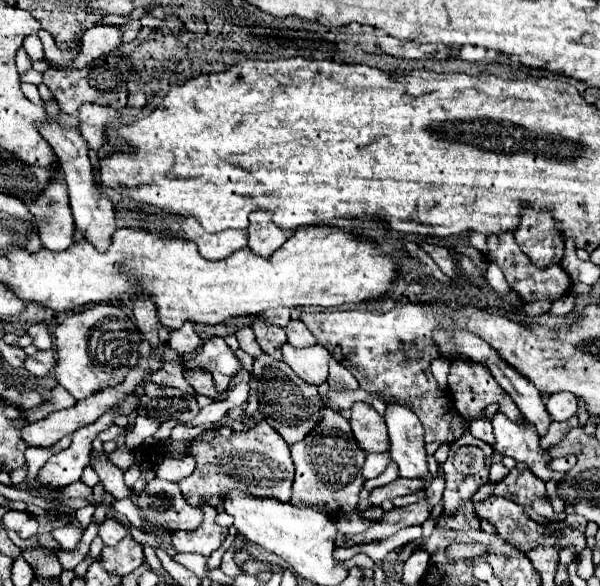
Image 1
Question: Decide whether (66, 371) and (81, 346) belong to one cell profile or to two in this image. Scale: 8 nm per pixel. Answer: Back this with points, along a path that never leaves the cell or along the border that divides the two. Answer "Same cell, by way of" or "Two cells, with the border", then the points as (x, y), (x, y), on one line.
Same cell, by way of (75, 359)

